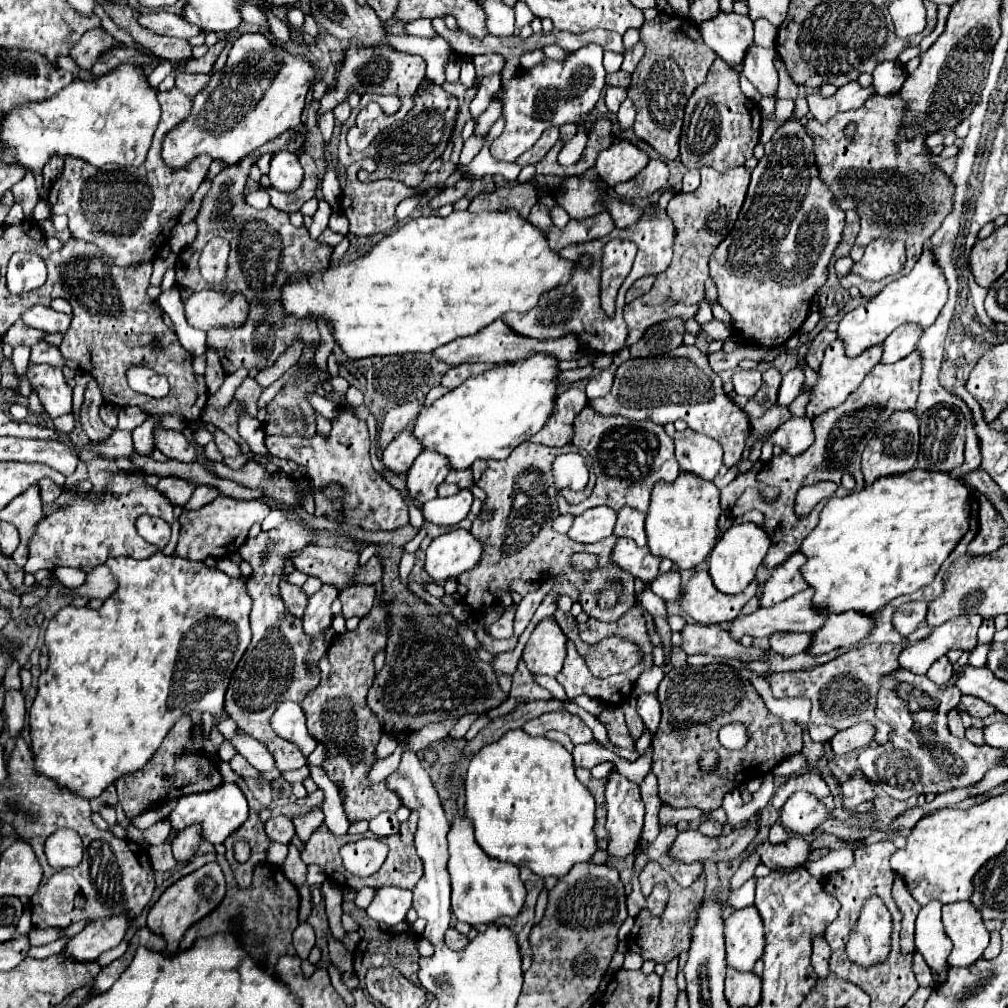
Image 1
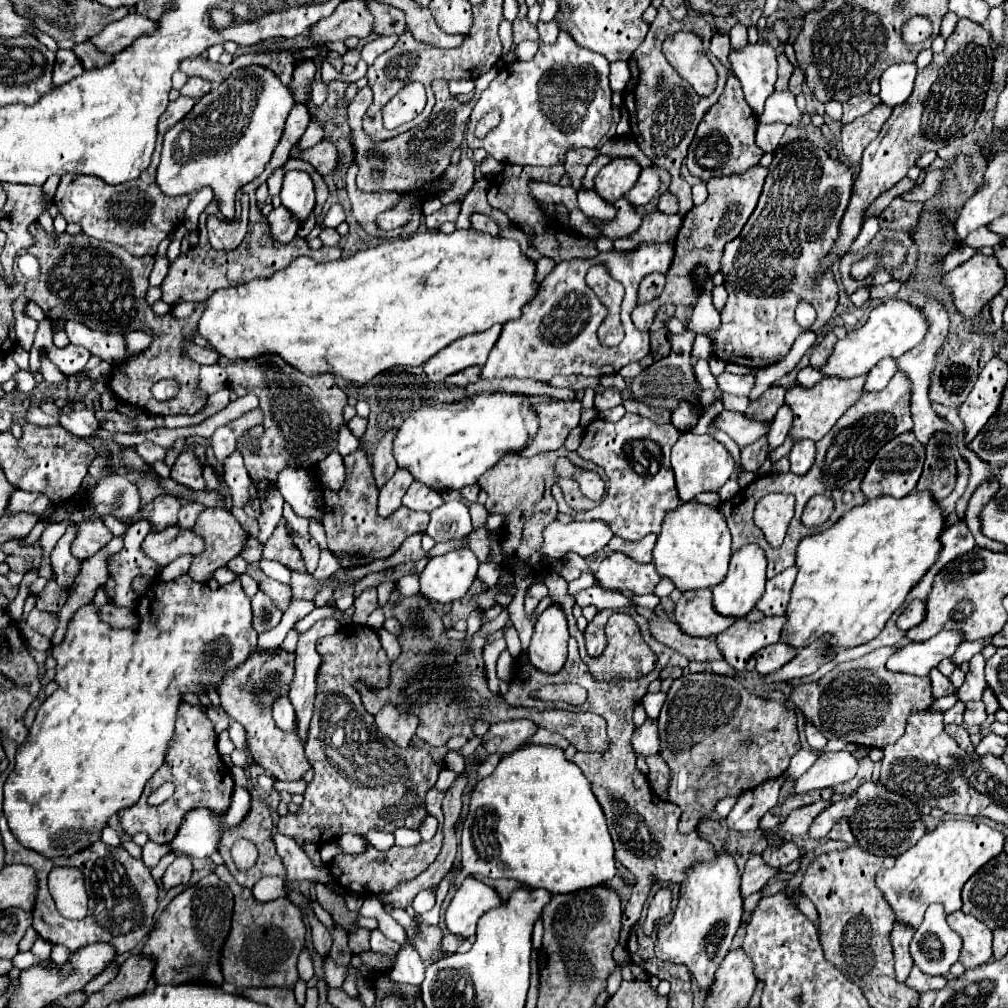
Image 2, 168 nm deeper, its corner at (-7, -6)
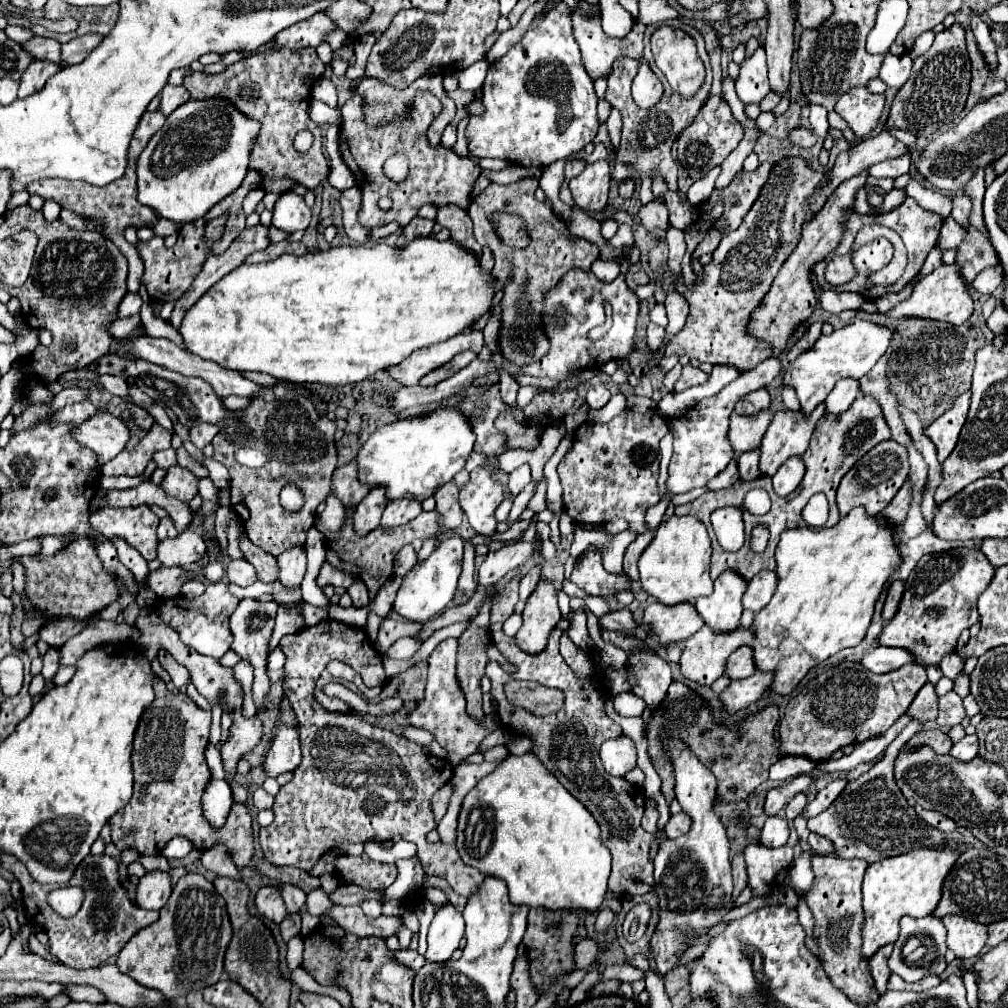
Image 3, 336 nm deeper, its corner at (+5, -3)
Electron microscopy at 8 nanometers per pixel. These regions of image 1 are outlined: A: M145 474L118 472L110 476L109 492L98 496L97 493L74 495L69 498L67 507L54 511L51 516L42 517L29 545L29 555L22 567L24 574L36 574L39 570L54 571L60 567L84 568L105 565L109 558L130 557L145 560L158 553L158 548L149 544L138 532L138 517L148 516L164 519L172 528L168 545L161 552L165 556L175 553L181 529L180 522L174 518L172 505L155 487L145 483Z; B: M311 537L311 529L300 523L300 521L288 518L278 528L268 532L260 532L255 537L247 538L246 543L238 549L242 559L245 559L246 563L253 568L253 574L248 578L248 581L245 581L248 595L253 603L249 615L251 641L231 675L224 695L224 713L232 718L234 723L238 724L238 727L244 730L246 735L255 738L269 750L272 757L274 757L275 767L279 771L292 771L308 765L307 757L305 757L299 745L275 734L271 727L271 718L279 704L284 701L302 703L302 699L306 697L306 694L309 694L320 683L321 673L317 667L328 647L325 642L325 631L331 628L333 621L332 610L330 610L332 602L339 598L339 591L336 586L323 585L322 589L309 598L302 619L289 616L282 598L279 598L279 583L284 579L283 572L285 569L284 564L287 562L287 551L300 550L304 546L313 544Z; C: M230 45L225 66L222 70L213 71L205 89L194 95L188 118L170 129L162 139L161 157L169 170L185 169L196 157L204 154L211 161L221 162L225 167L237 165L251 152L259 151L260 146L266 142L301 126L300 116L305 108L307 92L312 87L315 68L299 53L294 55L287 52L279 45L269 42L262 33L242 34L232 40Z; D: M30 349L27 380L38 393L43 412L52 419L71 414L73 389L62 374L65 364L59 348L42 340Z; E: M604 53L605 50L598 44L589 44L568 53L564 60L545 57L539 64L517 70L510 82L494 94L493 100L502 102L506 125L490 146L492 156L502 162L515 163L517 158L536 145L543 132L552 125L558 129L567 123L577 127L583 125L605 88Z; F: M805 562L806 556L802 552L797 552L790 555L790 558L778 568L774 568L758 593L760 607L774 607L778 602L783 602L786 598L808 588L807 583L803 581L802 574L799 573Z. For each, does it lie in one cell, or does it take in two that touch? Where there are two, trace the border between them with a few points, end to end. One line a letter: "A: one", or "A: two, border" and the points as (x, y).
A: one
B: two, border (301, 619), (302, 630), (310, 641), (309, 649), (302, 660), (308, 670), (317, 668)
C: one
D: two, border (29, 366), (48, 362), (61, 368)
E: one
F: one

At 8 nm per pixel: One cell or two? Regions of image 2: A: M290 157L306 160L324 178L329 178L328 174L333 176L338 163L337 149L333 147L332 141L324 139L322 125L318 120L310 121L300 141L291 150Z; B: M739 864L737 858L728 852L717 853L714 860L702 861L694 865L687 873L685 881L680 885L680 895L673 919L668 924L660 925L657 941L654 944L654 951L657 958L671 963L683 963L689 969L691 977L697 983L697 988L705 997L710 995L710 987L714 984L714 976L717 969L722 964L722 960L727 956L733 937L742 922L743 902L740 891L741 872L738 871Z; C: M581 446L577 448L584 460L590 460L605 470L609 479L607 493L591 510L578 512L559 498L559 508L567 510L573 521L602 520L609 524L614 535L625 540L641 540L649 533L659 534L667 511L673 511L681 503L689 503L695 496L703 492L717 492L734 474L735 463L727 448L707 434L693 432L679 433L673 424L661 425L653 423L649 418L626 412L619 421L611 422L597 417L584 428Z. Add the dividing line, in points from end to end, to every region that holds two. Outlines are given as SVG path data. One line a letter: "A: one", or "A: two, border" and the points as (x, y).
A: two, border (323, 139), (303, 151), (295, 149)
B: one
C: two, border (680, 433), (670, 449), (669, 462), (674, 475), (676, 491), (681, 502)

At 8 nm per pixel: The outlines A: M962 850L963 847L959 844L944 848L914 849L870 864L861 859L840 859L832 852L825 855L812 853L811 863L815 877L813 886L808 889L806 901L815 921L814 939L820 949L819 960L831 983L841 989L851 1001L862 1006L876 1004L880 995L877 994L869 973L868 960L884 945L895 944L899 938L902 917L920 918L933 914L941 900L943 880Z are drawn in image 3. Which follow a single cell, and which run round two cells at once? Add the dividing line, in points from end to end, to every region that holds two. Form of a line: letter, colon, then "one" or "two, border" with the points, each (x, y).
A: two, border (868, 864), (861, 881), (863, 919), (860, 929), (860, 954), (867, 960)

